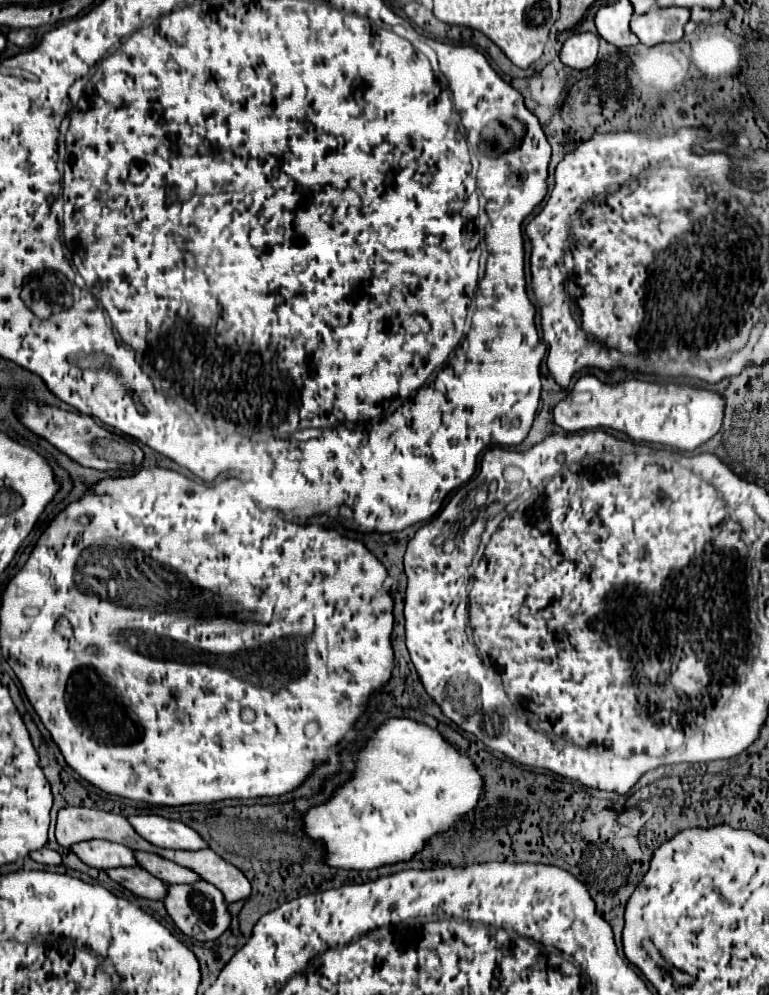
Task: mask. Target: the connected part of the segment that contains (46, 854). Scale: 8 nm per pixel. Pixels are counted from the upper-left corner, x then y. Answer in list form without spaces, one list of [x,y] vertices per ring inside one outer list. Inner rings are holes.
[[[42,847],[42,849],[38,849],[38,851],[32,851],[30,857],[32,857],[34,861],[38,861],[38,863],[44,863],[44,865],[60,865],[60,861],[62,861],[56,851],[46,849],[46,847]]]

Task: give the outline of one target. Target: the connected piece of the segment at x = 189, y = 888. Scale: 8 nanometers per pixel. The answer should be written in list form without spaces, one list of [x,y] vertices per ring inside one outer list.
[[[196,881],[196,883],[186,883],[186,885],[166,885],[166,895],[162,899],[168,915],[176,923],[176,927],[194,939],[200,941],[212,941],[218,939],[230,925],[230,913],[224,905],[224,895],[210,883],[206,881]]]

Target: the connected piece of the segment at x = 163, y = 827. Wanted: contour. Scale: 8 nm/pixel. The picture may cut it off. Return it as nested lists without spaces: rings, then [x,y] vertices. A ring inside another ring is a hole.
[[[132,815],[128,817],[128,823],[134,827],[134,831],[150,841],[156,847],[168,847],[168,849],[206,849],[204,841],[200,841],[200,835],[192,829],[188,829],[180,821],[170,821],[160,815]]]

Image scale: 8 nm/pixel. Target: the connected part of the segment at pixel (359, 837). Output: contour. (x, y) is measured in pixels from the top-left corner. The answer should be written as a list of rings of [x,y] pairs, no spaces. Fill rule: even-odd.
[[[386,719],[384,723],[380,723],[374,733],[370,735],[368,743],[364,749],[358,751],[356,755],[356,767],[354,767],[354,773],[352,773],[352,779],[348,779],[346,783],[342,783],[332,795],[328,801],[320,803],[320,805],[314,805],[306,811],[304,815],[304,833],[314,839],[314,841],[322,841],[324,843],[324,849],[326,849],[326,855],[322,859],[322,863],[326,863],[328,867],[334,867],[334,869],[348,869],[348,871],[372,871],[372,869],[378,869],[378,867],[384,867],[384,865],[396,865],[396,863],[402,863],[402,861],[410,861],[416,853],[420,853],[428,841],[438,835],[438,833],[448,833],[450,829],[456,829],[464,819],[466,815],[476,807],[476,803],[480,801],[480,797],[484,795],[484,777],[478,773],[478,767],[474,765],[474,761],[468,757],[468,755],[462,755],[450,741],[446,741],[436,729],[424,725],[424,723],[418,723],[414,719]]]

